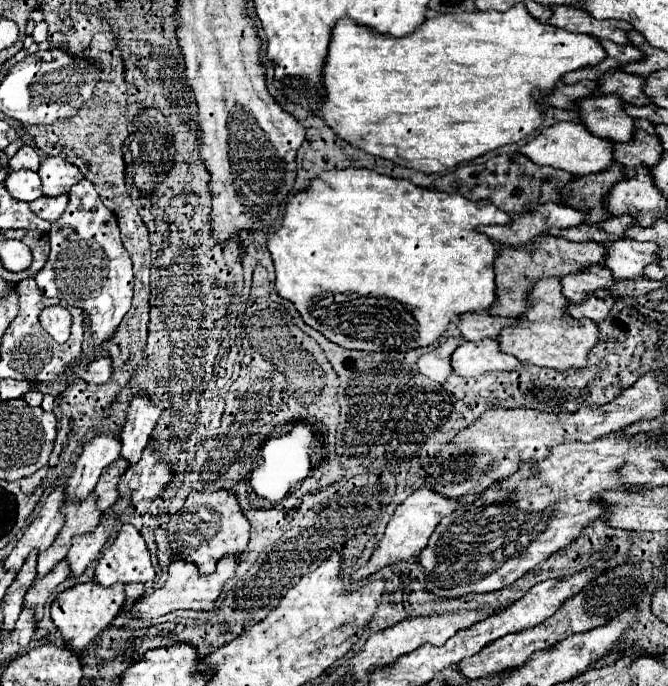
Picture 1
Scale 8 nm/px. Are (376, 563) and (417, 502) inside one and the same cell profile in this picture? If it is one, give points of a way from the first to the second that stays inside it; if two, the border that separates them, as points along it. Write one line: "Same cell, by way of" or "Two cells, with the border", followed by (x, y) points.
Same cell, by way of (399, 533)

